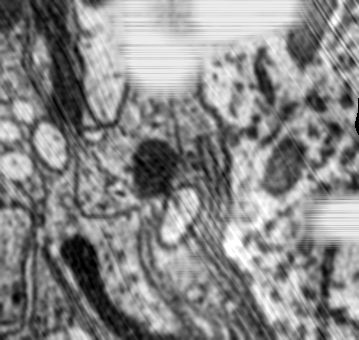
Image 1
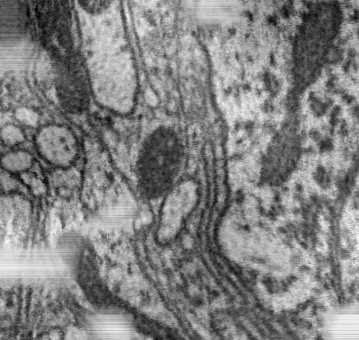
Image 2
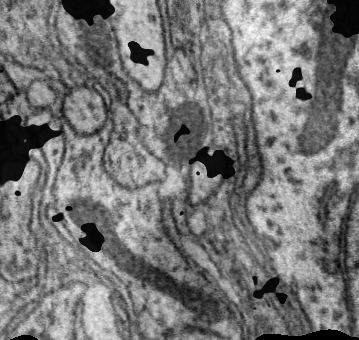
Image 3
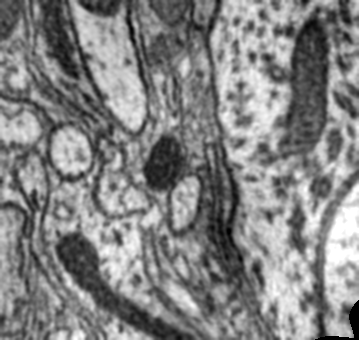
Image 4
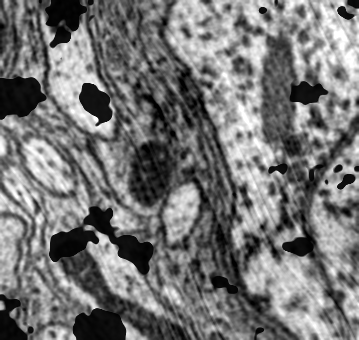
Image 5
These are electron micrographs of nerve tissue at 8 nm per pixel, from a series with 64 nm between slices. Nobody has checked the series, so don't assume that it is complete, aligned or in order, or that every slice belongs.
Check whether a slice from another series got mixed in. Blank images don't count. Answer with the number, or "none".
none

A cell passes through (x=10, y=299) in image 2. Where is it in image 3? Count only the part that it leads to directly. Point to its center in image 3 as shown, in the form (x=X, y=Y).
(x=14, y=244)

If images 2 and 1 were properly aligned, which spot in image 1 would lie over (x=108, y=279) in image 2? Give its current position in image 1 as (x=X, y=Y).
(x=113, y=288)

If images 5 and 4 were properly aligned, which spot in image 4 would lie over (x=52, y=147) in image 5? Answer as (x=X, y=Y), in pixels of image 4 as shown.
(x=88, y=140)

